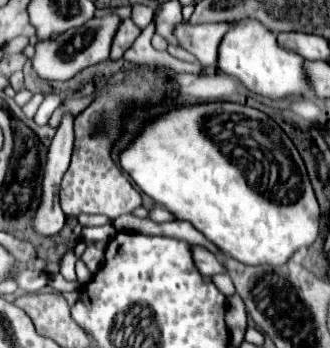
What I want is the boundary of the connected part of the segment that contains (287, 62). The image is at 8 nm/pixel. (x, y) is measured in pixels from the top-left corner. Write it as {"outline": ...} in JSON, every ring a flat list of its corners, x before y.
{"outline":[[257,20,235,22,219,46,219,70,237,78,249,92,271,100,313,96,305,60,277,44,277,36]]}

